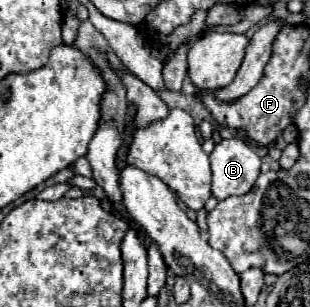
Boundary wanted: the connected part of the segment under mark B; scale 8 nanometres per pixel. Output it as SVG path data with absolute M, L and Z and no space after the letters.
M239 138L223 140L217 144L209 160L213 170L211 192L217 200L249 192L261 168L261 158L247 142Z

